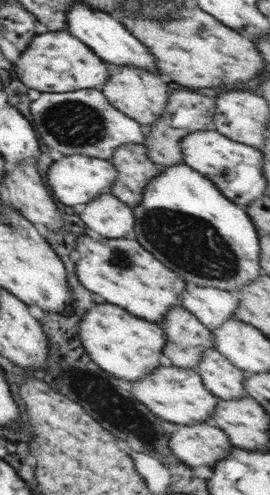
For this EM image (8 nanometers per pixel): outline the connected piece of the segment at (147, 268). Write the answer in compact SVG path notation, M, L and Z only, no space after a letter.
M80 235L76 239L74 247L78 259L76 259L75 272L80 283L94 293L98 293L108 303L115 306L124 307L136 317L160 323L165 318L165 313L172 306L180 306L179 295L186 289L187 282L178 276L169 267L166 267L161 261L158 261L146 248L142 247L135 239L126 238L116 239L93 239L86 235Z

